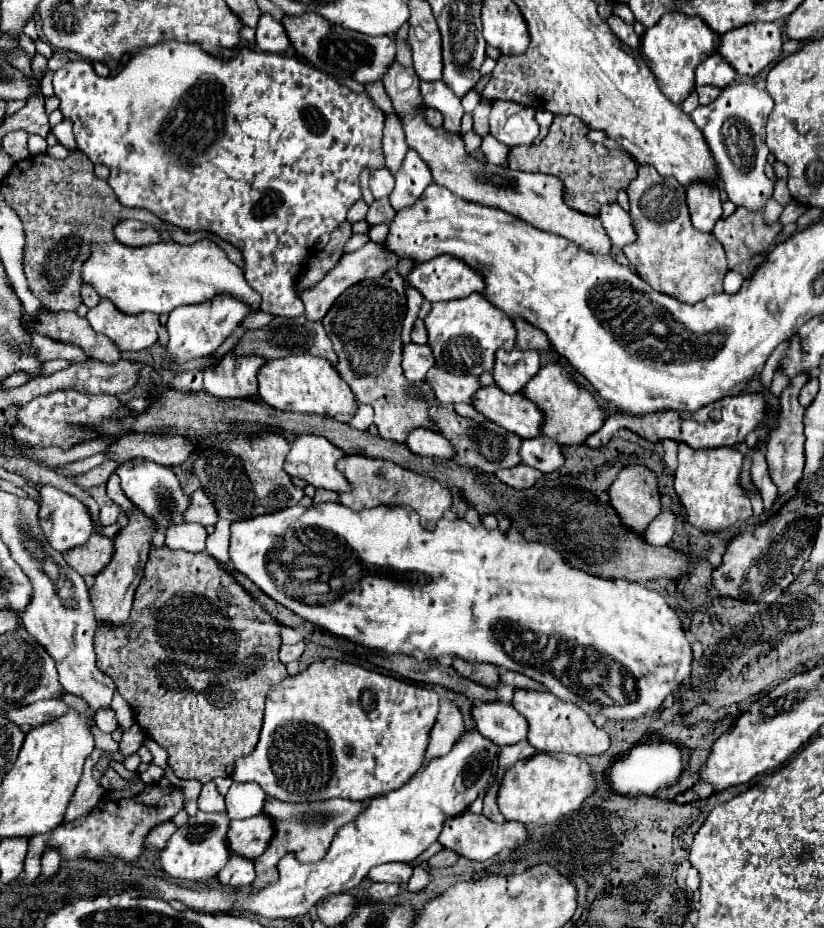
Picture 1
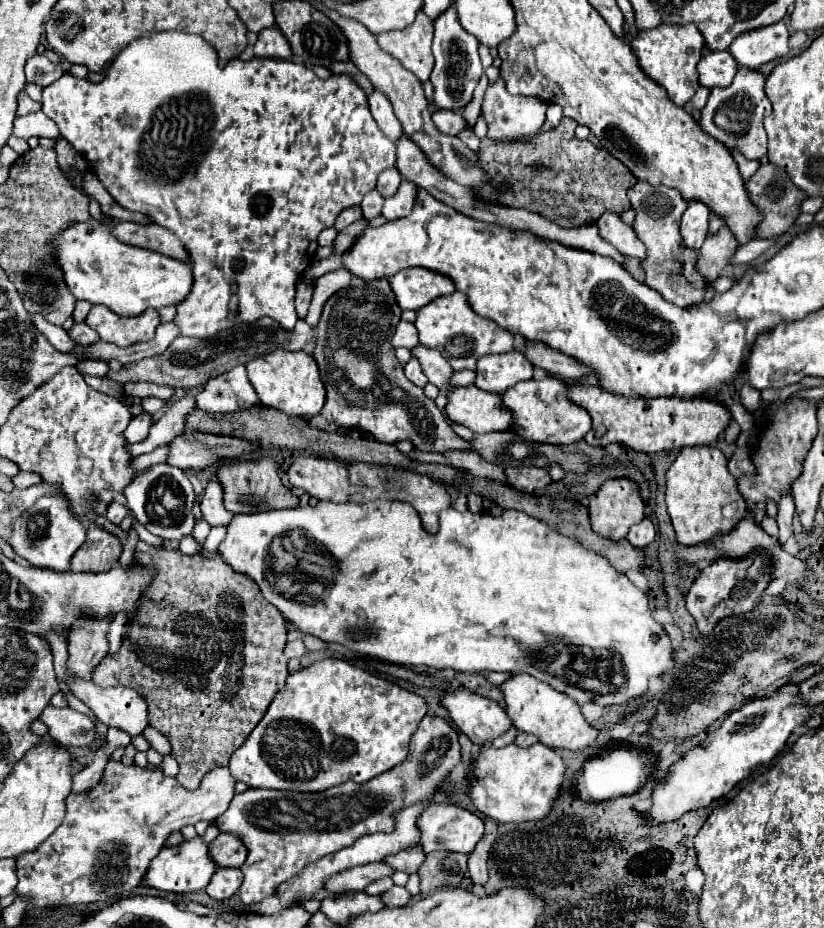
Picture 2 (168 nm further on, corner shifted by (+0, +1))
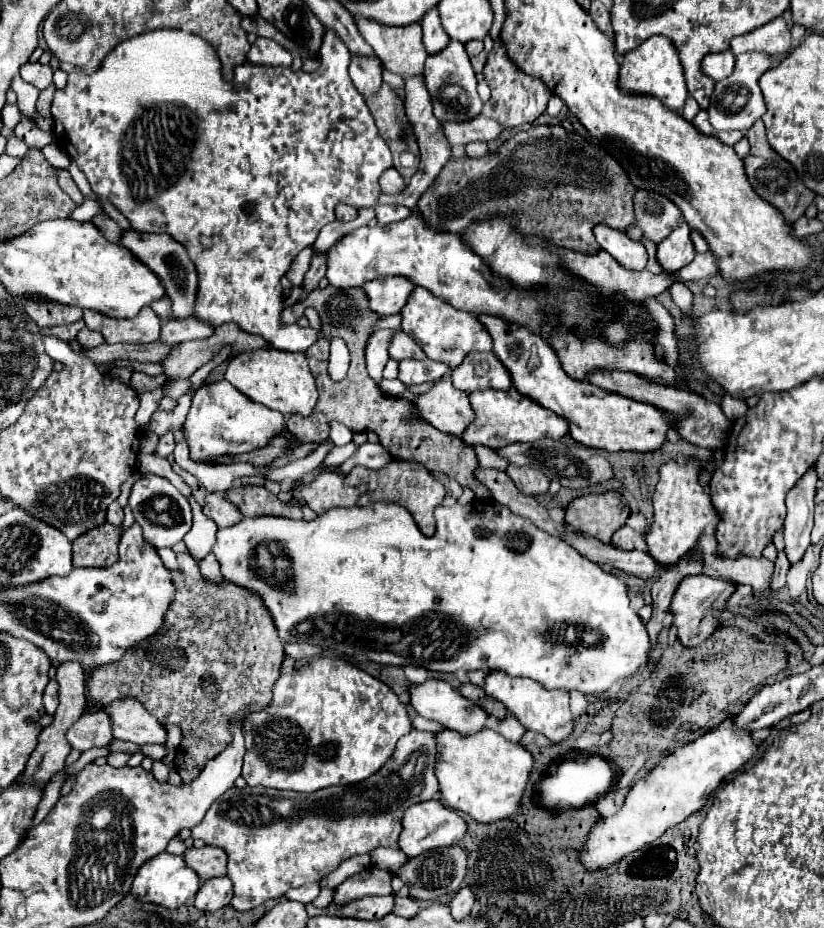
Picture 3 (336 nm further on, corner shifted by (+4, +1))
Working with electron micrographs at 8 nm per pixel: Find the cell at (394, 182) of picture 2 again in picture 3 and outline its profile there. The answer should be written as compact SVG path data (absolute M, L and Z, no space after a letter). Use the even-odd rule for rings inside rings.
M395 167L387 169L381 179L379 179L379 185L381 185L381 193L387 193L387 195L397 195L405 189L405 179L395 171Z

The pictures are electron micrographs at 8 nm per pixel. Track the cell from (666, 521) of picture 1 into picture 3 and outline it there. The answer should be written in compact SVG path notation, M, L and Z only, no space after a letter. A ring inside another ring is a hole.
M623 525L623 527L613 535L611 543L613 543L615 547L619 547L619 549L629 551L629 549L635 549L635 539L637 539L639 535L641 535L641 533L637 533L635 529L631 529L631 527Z

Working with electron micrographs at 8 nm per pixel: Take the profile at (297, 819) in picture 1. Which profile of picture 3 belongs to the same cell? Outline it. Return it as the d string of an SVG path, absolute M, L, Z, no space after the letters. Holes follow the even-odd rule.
M413 729L399 739L393 757L369 779L343 787L325 787L315 793L279 791L267 787L231 787L223 797L219 797L203 821L193 829L193 839L203 839L207 845L215 845L227 851L229 865L227 877L235 885L235 895L231 899L233 909L247 911L263 905L269 899L283 897L289 889L301 887L305 883L319 881L333 873L341 861L371 853L377 847L397 847L401 835L401 817L407 807L421 801L437 799L439 781L435 777L437 765L437 735L431 731Z

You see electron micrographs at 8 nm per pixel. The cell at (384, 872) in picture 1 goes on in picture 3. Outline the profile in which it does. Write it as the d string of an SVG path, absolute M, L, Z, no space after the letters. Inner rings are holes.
M315 881L315 883L305 883L305 885L297 887L297 889L291 889L285 897L291 899L291 901L301 901L301 903L307 905L319 895L319 891L321 891L321 883Z

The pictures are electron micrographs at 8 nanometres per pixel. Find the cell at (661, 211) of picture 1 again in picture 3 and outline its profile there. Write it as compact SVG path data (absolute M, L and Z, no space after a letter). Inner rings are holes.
M637 191L633 197L635 225L643 231L643 237L659 243L683 221L681 211L667 197L653 191Z

